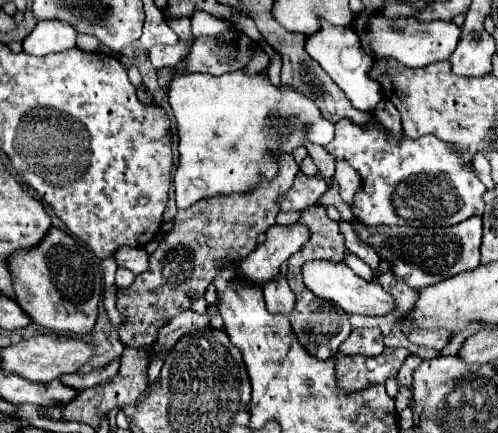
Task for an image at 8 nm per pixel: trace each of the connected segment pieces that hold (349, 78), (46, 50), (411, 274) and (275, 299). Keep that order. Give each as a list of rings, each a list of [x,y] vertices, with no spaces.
[[[320,19],[320,29],[312,35],[306,35],[304,49],[314,61],[318,61],[318,65],[332,77],[332,81],[346,93],[346,97],[356,109],[372,111],[378,105],[378,101],[382,99],[382,91],[380,91],[380,83],[376,83],[376,79],[370,77],[374,63],[362,51],[360,39],[350,27],[334,27],[330,23],[324,23],[324,19]]]
[[[40,21],[22,41],[22,47],[36,57],[68,51],[76,47],[76,31],[66,21]]]
[[[474,215],[464,223],[452,227],[366,227],[360,221],[352,221],[356,237],[370,245],[380,261],[390,263],[390,271],[406,281],[412,289],[422,289],[440,283],[458,273],[470,271],[480,265],[480,239],[482,239],[482,217]]]
[[[276,275],[270,283],[266,283],[262,287],[264,291],[264,301],[266,301],[266,307],[272,315],[284,315],[284,317],[290,317],[290,313],[294,311],[294,305],[296,305],[296,297],[292,293],[292,289],[288,287],[286,283],[286,277],[282,275]]]

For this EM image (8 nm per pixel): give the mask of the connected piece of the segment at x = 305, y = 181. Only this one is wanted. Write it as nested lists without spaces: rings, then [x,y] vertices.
[[[298,171],[294,185],[288,189],[286,195],[280,197],[280,207],[282,211],[304,211],[310,205],[316,205],[326,189],[328,187],[320,175],[306,177],[302,171]]]

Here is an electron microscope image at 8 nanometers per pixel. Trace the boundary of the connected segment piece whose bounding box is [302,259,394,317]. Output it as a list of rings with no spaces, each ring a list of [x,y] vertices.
[[[308,261],[302,267],[302,277],[304,285],[320,299],[330,301],[338,307],[342,307],[346,313],[358,313],[358,315],[368,315],[368,317],[384,317],[386,313],[392,311],[394,299],[390,293],[386,293],[378,283],[368,283],[362,277],[358,277],[348,265],[336,263],[336,261]]]

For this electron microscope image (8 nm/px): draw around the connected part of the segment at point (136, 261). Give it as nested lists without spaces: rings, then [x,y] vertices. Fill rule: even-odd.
[[[120,247],[120,251],[114,253],[114,259],[118,267],[130,269],[136,275],[148,269],[148,253],[142,247]]]

